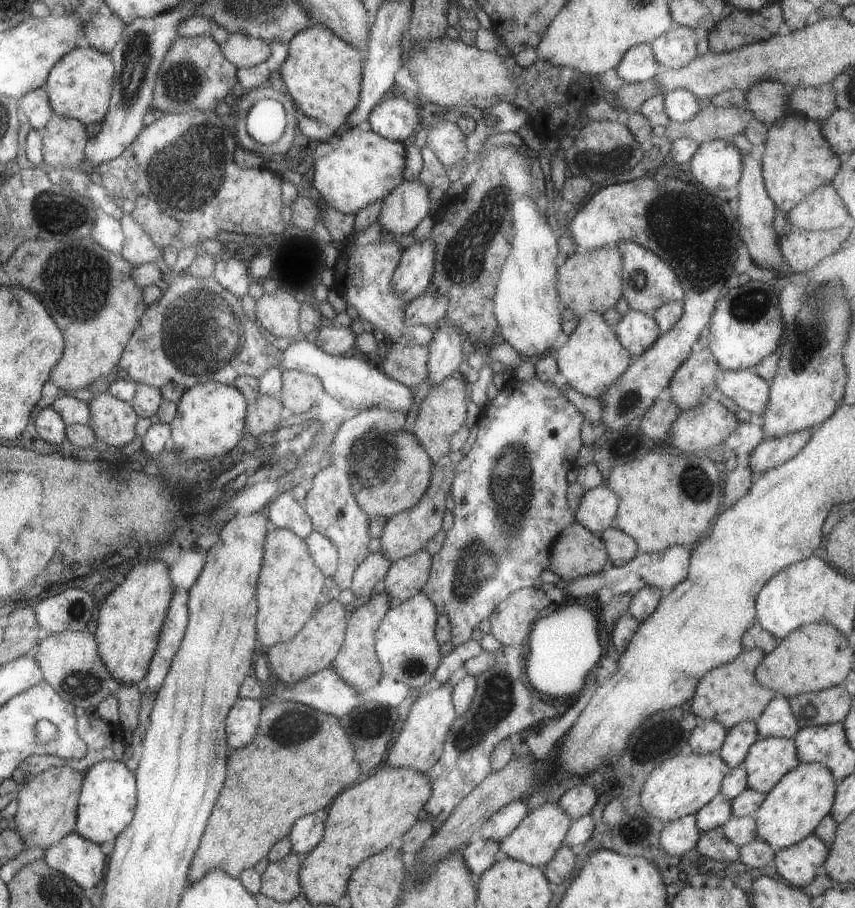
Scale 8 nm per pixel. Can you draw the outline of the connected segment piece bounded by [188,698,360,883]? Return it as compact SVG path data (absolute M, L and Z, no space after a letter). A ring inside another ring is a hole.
M273 698L266 702L260 715L258 736L246 748L240 748L228 758L228 774L216 806L208 818L202 834L198 856L194 854L190 866L190 882L200 880L212 869L220 869L236 878L245 868L254 867L266 858L270 849L288 836L294 822L306 814L332 804L332 800L360 778L356 750L348 732L338 722L338 717L326 714L307 704Z

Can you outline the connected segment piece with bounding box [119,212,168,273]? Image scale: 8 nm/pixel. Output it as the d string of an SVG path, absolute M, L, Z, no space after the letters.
M124 212L119 221L125 238L120 255L134 267L155 263L161 272L165 273L168 266L163 259L163 250L152 242L150 236L142 230L142 227L132 218L130 213Z

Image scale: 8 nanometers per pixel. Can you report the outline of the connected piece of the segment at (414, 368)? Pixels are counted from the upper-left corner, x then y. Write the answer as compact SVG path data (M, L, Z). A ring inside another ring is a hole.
M390 344L377 363L392 380L414 388L428 378L429 345Z

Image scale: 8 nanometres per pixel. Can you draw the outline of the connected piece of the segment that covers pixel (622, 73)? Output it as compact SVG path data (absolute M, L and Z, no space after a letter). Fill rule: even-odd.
M640 43L630 47L616 65L619 78L626 83L650 80L660 69L650 43Z

